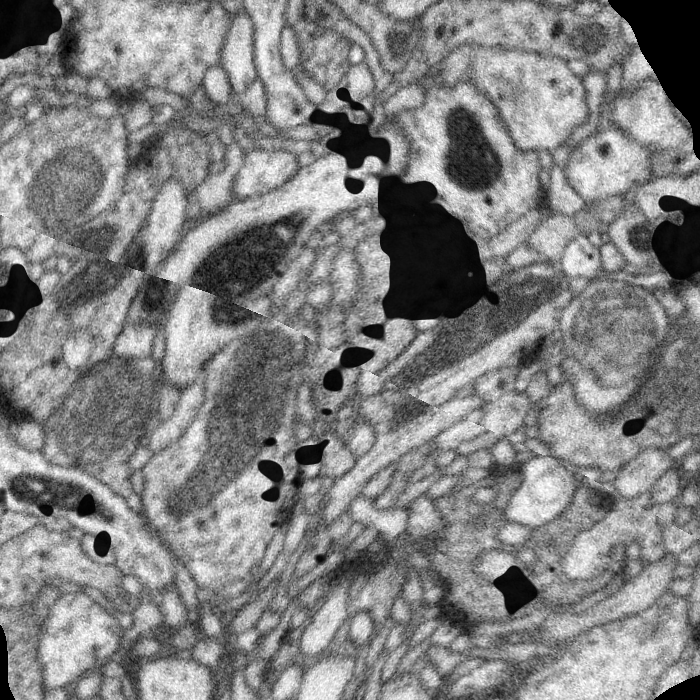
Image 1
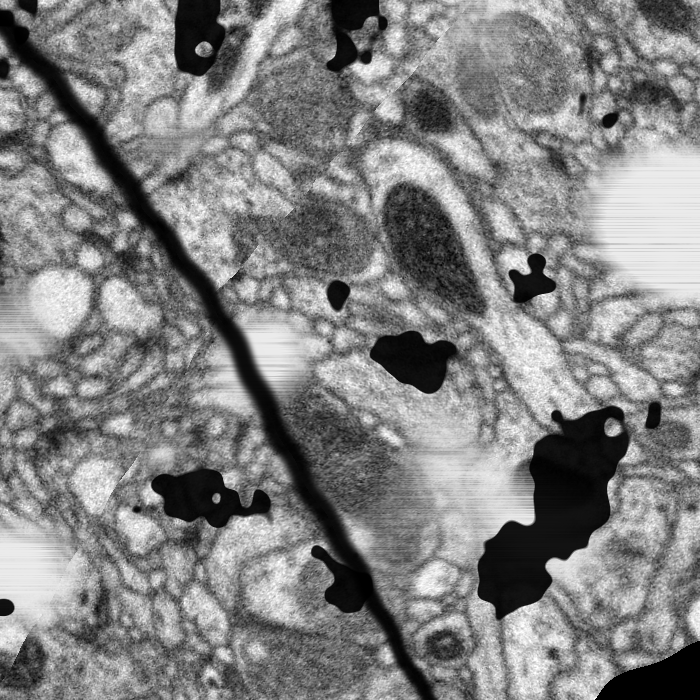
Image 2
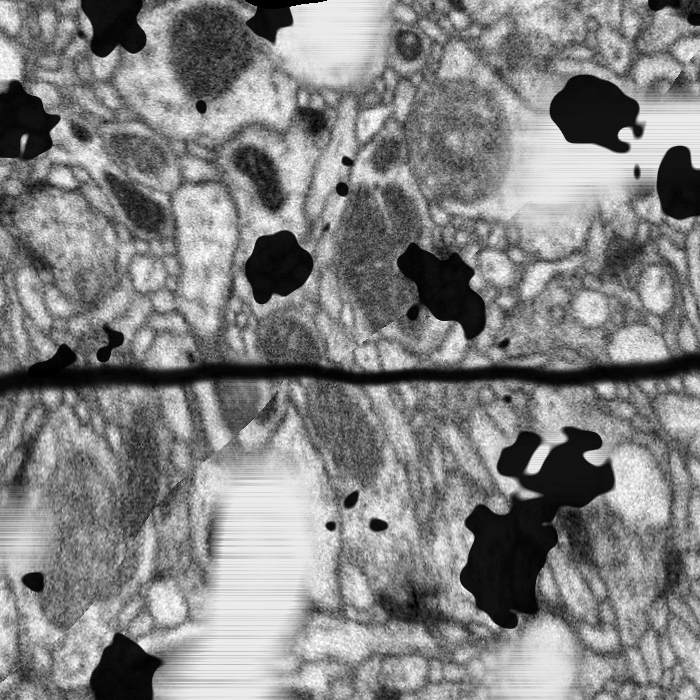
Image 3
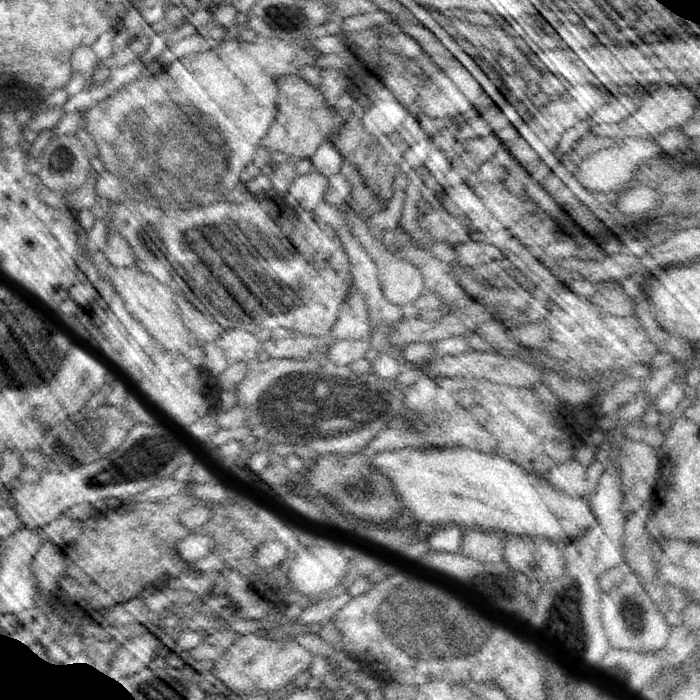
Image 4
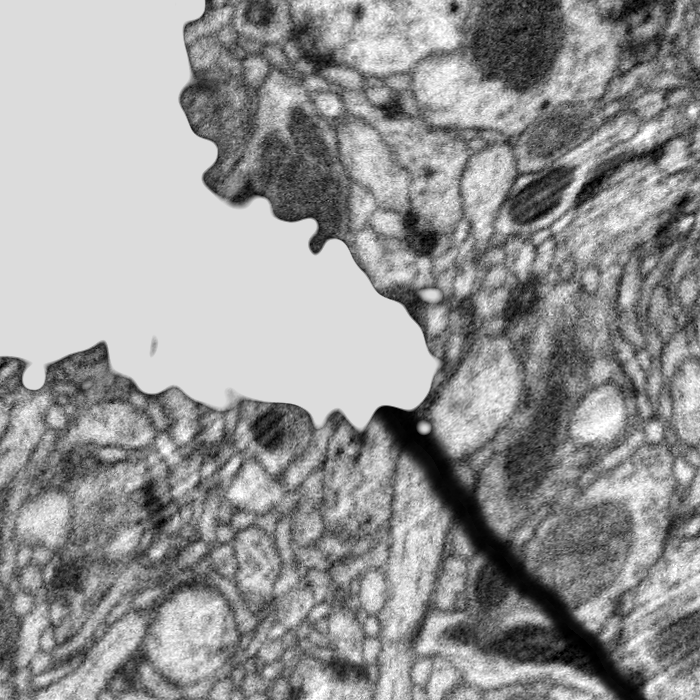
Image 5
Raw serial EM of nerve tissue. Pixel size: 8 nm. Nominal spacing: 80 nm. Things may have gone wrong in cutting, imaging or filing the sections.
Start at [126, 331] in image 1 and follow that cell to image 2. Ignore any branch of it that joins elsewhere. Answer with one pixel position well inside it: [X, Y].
[388, 110]

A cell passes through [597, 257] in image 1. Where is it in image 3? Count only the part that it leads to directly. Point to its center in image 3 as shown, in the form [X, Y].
[369, 122]

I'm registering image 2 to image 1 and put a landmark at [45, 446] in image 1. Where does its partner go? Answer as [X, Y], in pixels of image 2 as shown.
[276, 53]

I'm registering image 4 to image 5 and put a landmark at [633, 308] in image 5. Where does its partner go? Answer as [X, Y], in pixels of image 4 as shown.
[200, 600]

